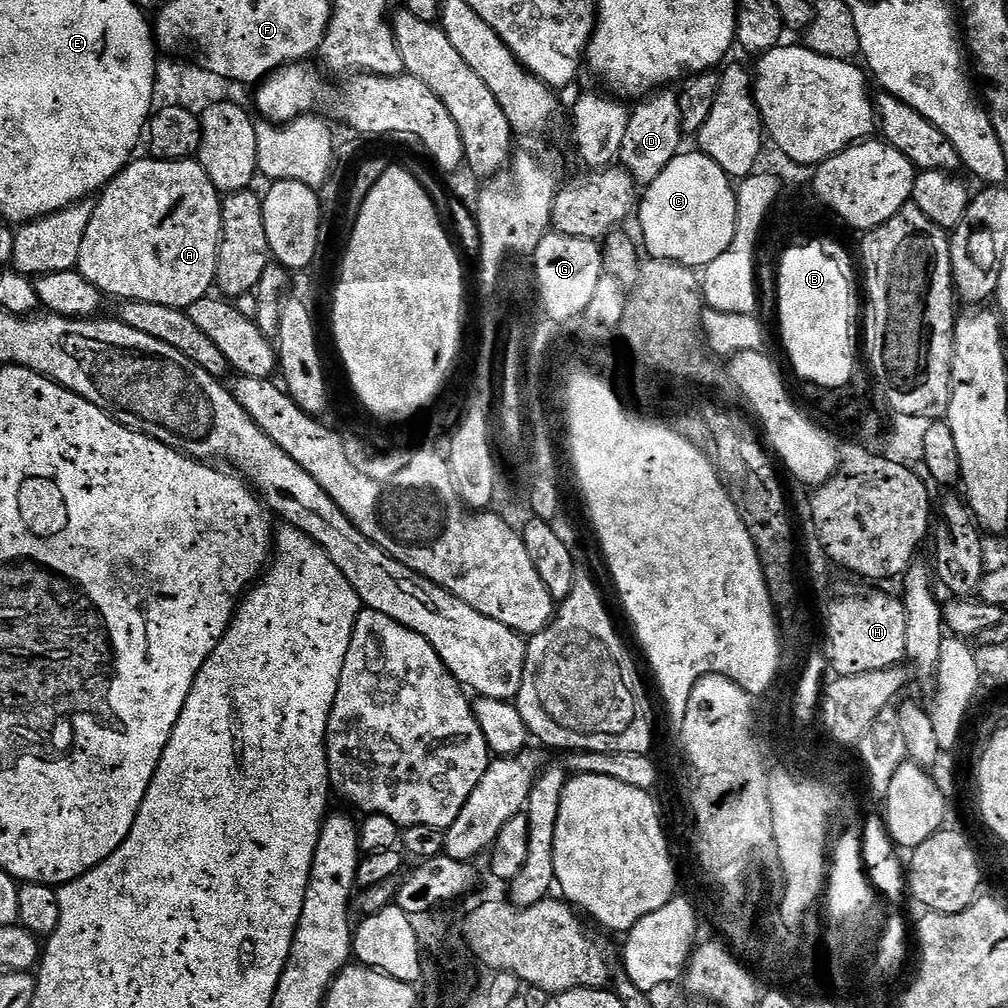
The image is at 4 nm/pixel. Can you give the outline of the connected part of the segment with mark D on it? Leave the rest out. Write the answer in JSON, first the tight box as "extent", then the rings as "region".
{"extent":[618,90,686,186],"region":[[[657,90],[637,104],[640,105],[633,107],[628,117],[618,164],[637,185],[647,186],[654,182],[654,178],[658,178],[658,174],[662,174],[662,170],[666,170],[666,166],[670,166],[675,156],[680,155],[680,139],[685,139],[686,134],[680,125],[680,98],[675,91]]]}

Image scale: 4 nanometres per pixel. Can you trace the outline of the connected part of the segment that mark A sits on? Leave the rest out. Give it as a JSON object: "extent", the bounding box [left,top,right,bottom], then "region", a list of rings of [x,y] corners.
{"extent":[78,159,222,310],"region":[[[133,159],[119,174],[112,179],[108,187],[99,193],[96,200],[94,218],[90,218],[90,226],[86,226],[86,238],[82,238],[82,254],[78,254],[78,270],[105,297],[117,296],[117,301],[141,300],[142,302],[158,302],[158,306],[183,308],[185,310],[194,302],[213,291],[216,283],[216,259],[220,249],[220,231],[222,230],[222,196],[216,191],[214,182],[206,178],[206,170],[202,170],[199,159],[187,160],[148,160]]]}

